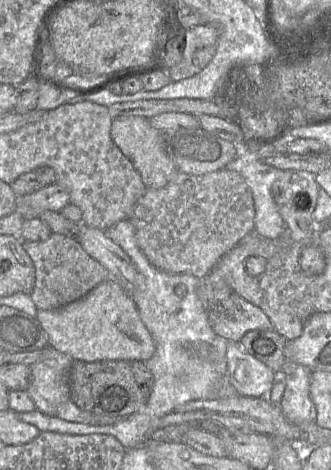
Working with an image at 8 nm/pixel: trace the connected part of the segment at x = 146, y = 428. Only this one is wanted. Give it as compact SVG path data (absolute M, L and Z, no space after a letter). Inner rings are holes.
M128 219L117 222L104 230L104 233L130 257L144 279L143 290L133 290L131 298L155 343L153 356L145 361L154 378L149 399L138 412L109 425L70 422L45 415L37 409L17 413L17 418L34 425L40 432L112 435L124 448L132 449L144 445L147 437L158 428L158 420L169 412L190 401L217 398L220 385L224 380L228 381L226 351L229 341L217 335L208 322L202 304L203 279L185 273L165 273L153 266L138 247L134 226ZM197 342L205 342L211 346L208 359L198 356L192 350L192 345Z

